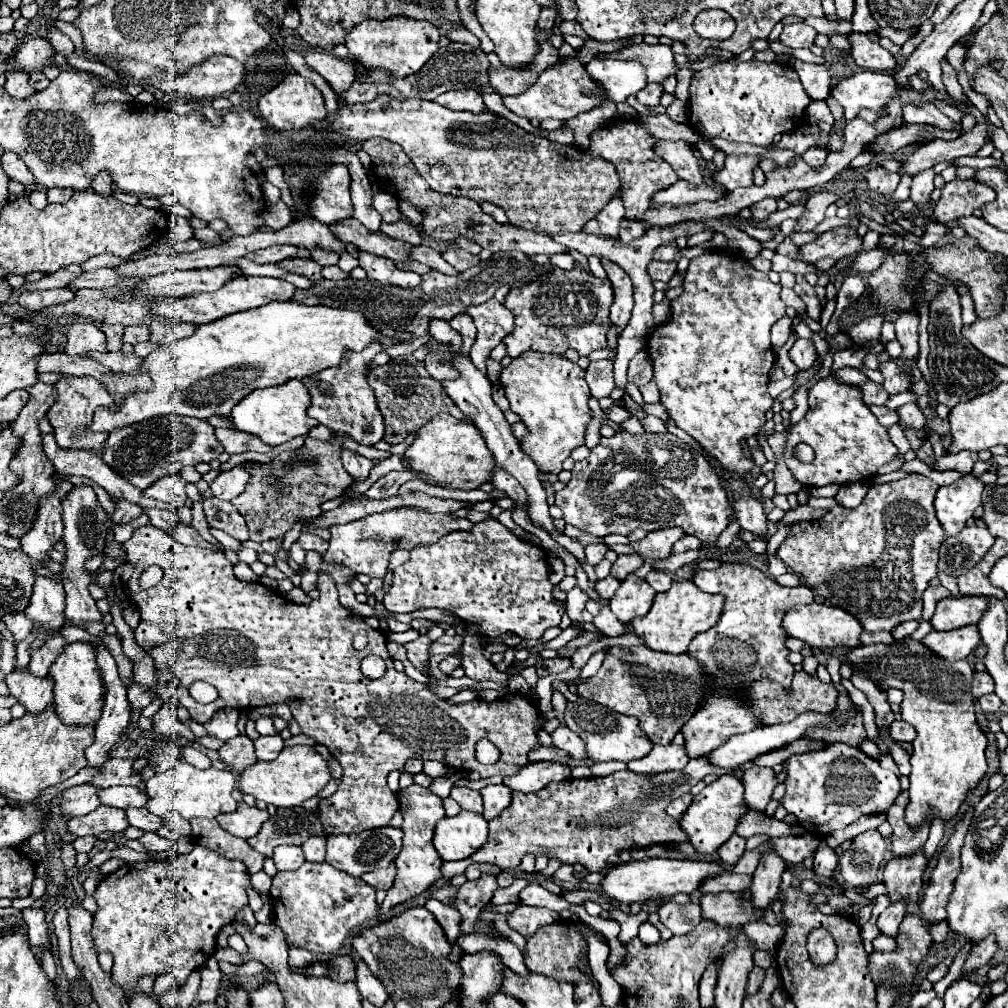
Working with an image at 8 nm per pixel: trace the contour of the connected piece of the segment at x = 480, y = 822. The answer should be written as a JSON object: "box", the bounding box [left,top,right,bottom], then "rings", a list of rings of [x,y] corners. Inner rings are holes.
{"box":[434,810,488,860],"rings":[[[462,810],[458,816],[442,818],[434,832],[434,846],[442,860],[470,858],[488,840],[484,816]]]}

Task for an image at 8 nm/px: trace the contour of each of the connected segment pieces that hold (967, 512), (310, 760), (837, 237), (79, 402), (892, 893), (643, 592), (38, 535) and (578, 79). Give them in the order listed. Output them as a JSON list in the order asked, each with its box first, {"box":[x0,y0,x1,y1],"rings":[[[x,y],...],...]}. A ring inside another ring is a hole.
[{"box":[934,474,984,538],"rings":[[[968,474],[950,486],[942,486],[936,494],[934,508],[946,538],[956,536],[982,504],[984,484],[976,476]]]},{"box":[238,746,330,808],"rings":[[[284,746],[276,760],[256,760],[240,774],[238,788],[242,794],[252,794],[258,802],[274,804],[278,808],[294,808],[304,800],[316,796],[330,780],[328,762],[310,746]]]},{"box":[800,226,862,262],"rings":[[[840,226],[836,230],[820,234],[820,238],[812,244],[800,246],[800,254],[806,262],[818,262],[820,258],[832,256],[836,260],[854,258],[862,252],[862,236],[856,234],[850,226]]]},{"box":[48,376,118,452],"rings":[[[64,376],[56,386],[58,392],[58,400],[54,402],[54,406],[48,410],[48,420],[54,426],[54,434],[56,434],[56,442],[60,448],[80,448],[80,450],[94,450],[94,452],[102,452],[102,444],[106,442],[108,434],[104,432],[90,432],[86,428],[86,424],[90,424],[96,408],[108,408],[108,410],[118,410],[118,402],[102,388],[102,384],[92,378],[92,376]]]},{"box":[884,852,926,913],"rings":[[[916,852],[910,858],[894,858],[884,868],[884,880],[890,902],[906,900],[907,911],[918,913],[918,892],[922,888],[922,876],[926,870],[924,852]]]},{"box":[610,574,656,624],"rings":[[[630,574],[620,584],[616,594],[612,596],[610,610],[616,614],[616,618],[620,622],[630,624],[630,620],[648,614],[654,596],[656,596],[656,592],[654,592],[654,588],[646,580]]]},{"box":[20,480,72,568],"rings":[[[56,480],[54,492],[42,500],[42,508],[38,508],[38,516],[34,520],[34,526],[26,536],[20,538],[22,550],[30,556],[32,568],[42,568],[42,560],[48,558],[48,550],[62,538],[62,500],[66,498],[66,492],[70,492],[72,482],[68,480]]]},{"box":[502,60,602,120],"rings":[[[560,60],[554,68],[548,68],[542,72],[542,76],[538,78],[538,82],[526,90],[520,96],[504,96],[502,98],[504,106],[518,114],[524,116],[528,120],[536,118],[536,120],[546,120],[546,118],[556,118],[556,120],[570,120],[572,116],[578,116],[580,112],[586,112],[598,104],[602,104],[602,92],[600,86],[594,86],[592,78],[586,74],[586,68],[576,60]]]}]

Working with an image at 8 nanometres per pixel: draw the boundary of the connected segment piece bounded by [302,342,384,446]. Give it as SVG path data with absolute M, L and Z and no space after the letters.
M370 344L362 352L348 352L344 356L344 362L336 368L326 368L320 374L302 378L304 386L310 392L312 406L308 408L308 416L316 418L320 424L324 424L334 434L344 434L352 438L358 444L374 446L384 436L384 420L376 406L376 398L372 388L366 382L366 364L380 352L380 344Z

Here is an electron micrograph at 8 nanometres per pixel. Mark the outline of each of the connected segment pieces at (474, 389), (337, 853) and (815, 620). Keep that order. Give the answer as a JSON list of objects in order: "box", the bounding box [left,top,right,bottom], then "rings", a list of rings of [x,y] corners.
[{"box":[442,356,556,532],"rings":[[[456,356],[456,360],[452,362],[452,366],[454,366],[456,370],[460,370],[460,378],[458,378],[458,380],[446,380],[446,382],[442,382],[442,386],[446,388],[446,394],[456,402],[456,406],[458,406],[466,416],[470,416],[470,418],[474,420],[474,424],[476,424],[476,428],[480,430],[480,434],[482,434],[482,438],[484,438],[488,450],[490,450],[492,456],[494,456],[494,462],[496,462],[500,468],[504,468],[508,474],[512,474],[512,476],[522,484],[522,488],[528,492],[528,496],[530,496],[528,506],[530,506],[530,518],[532,518],[532,522],[538,524],[538,526],[542,526],[546,532],[554,532],[556,528],[554,528],[552,516],[550,516],[550,512],[548,512],[546,492],[544,492],[544,488],[542,488],[542,484],[540,484],[540,480],[538,480],[538,468],[536,468],[536,464],[522,452],[522,448],[518,446],[518,440],[512,436],[510,424],[506,422],[502,410],[494,404],[492,394],[490,394],[490,380],[488,380],[480,370],[476,370],[476,366],[472,364],[472,360],[466,360],[464,356]]]},{"box":[326,826,402,878],"rings":[[[392,826],[372,828],[370,832],[358,832],[358,834],[332,834],[328,836],[328,844],[326,844],[326,862],[358,878],[366,872],[390,866],[400,850],[402,850],[402,830]]]},{"box":[782,604,862,650],"rings":[[[800,604],[790,608],[782,620],[782,628],[790,638],[798,638],[808,642],[814,648],[830,646],[830,650],[844,650],[842,646],[858,646],[858,636],[862,634],[862,626],[854,620],[852,614],[846,614],[840,608],[832,608],[826,604]]]}]

